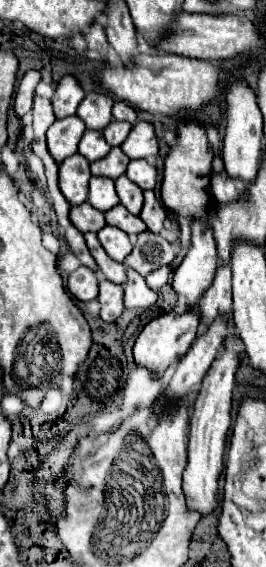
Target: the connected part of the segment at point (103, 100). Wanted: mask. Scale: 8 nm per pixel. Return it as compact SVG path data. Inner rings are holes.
M90 92L80 102L76 116L84 120L88 130L102 130L112 122L114 100L104 92Z

